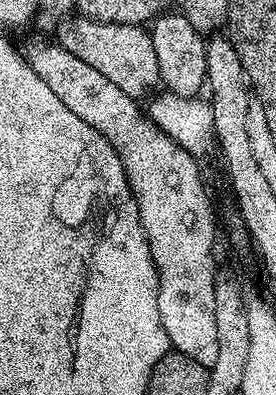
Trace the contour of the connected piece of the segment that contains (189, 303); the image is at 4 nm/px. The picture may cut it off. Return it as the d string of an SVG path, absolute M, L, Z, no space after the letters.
M35 38L24 48L24 59L32 70L76 114L76 118L87 120L118 152L120 162L126 171L126 181L134 195L134 201L148 238L148 250L158 271L158 305L160 322L170 339L170 347L175 352L184 354L200 362L208 370L216 362L216 294L214 287L214 208L210 205L210 196L206 193L206 184L202 181L202 172L198 169L199 161L191 156L185 148L180 147L169 134L162 131L153 119L142 117L138 109L139 101L133 96L124 94L114 82L108 82L100 70L88 66L76 54L63 48L57 42L45 44L42 38Z

